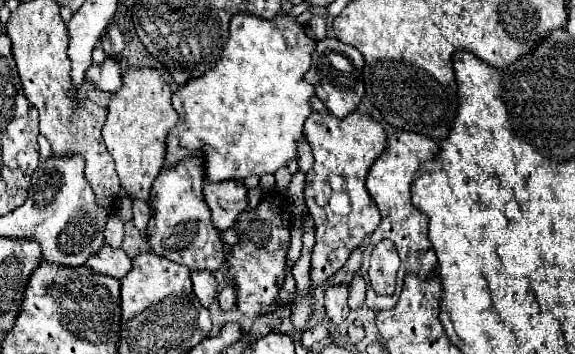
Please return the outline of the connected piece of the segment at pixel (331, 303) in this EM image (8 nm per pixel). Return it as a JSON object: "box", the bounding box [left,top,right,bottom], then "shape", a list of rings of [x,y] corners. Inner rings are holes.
{"box":[326,285,350,325],"shape":[[[340,285],[326,289],[326,315],[334,325],[342,325],[350,313],[346,299],[348,299],[348,287]]]}

